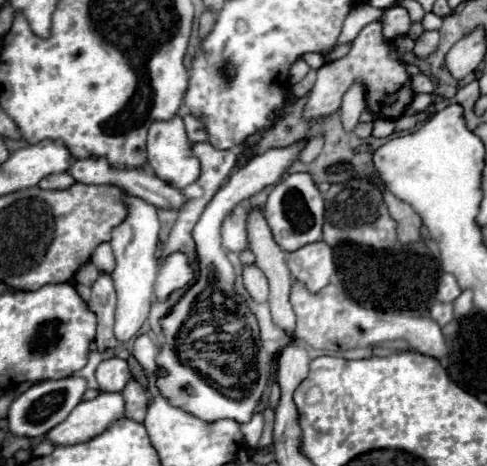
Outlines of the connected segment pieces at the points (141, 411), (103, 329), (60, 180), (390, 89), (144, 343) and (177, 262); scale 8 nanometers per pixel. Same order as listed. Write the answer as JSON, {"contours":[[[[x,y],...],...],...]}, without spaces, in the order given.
{"contours":[[[[133,379],[127,383],[127,387],[123,389],[123,399],[125,399],[125,417],[143,423],[147,407],[149,407],[149,397],[145,393],[145,389]]],[[[101,271],[97,281],[91,287],[91,309],[97,315],[97,337],[95,345],[99,353],[107,349],[119,347],[117,339],[113,337],[113,313],[115,313],[115,287],[109,273]]],[[[57,173],[57,175],[49,175],[49,177],[41,179],[39,187],[41,189],[69,189],[73,183],[75,181],[69,173]]],[[[381,21],[363,27],[359,37],[351,43],[351,51],[345,57],[325,63],[317,71],[317,81],[303,107],[303,119],[321,121],[331,117],[341,107],[341,99],[353,83],[361,83],[365,87],[365,103],[373,117],[399,119],[405,113],[405,107],[411,105],[415,93],[411,87],[411,77],[405,71],[405,65],[401,61],[391,59],[391,51],[395,51],[395,43],[383,37]]],[[[139,335],[135,339],[135,349],[133,349],[133,357],[139,361],[139,365],[143,367],[145,373],[153,375],[153,377],[165,377],[165,371],[157,367],[157,347],[153,345],[149,335]]],[[[175,251],[159,265],[155,279],[155,299],[167,301],[173,291],[187,289],[193,281],[197,281],[197,269],[183,251]]]]}

